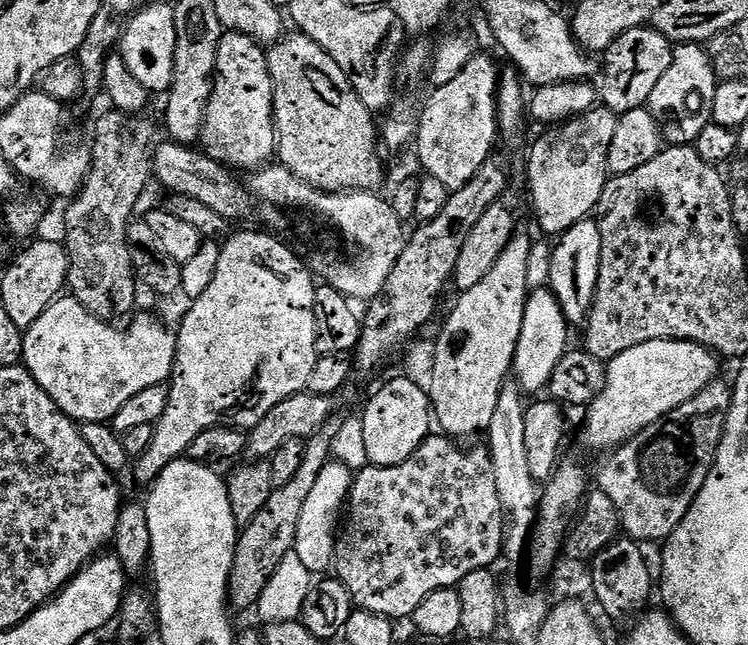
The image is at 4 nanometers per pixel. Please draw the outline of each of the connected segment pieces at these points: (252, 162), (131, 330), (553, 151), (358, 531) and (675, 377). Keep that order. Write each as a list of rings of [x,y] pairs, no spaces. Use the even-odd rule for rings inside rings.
[[[228,32],[218,46],[216,81],[206,106],[200,144],[207,156],[232,170],[256,170],[277,155],[274,94],[268,58],[265,49],[251,36]]]
[[[61,298],[55,300],[23,333],[24,354],[22,364],[28,369],[46,392],[63,410],[66,415],[81,425],[103,424],[112,421],[122,410],[122,405],[134,398],[146,386],[164,384],[171,377],[172,367],[176,361],[176,332],[163,328],[152,316],[133,315],[128,328],[128,336],[119,332],[109,321],[101,320],[88,312],[75,298]]]
[[[595,106],[589,109],[588,112],[582,113],[580,116],[573,116],[572,119],[564,123],[549,127],[544,130],[540,137],[532,144],[532,149],[528,152],[528,192],[532,195],[532,212],[536,215],[536,224],[548,236],[559,238],[563,236],[566,230],[570,230],[570,226],[574,226],[578,222],[589,219],[600,207],[600,199],[604,193],[604,188],[609,182],[608,175],[608,155],[610,154],[610,141],[614,138],[614,126],[616,125],[618,116],[617,113],[603,106]]]
[[[429,434],[398,466],[386,466],[377,468],[369,466],[359,469],[355,473],[352,481],[352,493],[348,496],[346,505],[346,523],[339,533],[336,541],[336,559],[334,561],[334,576],[346,586],[346,590],[352,596],[352,603],[356,608],[364,608],[374,614],[382,614],[393,622],[400,622],[400,619],[410,618],[414,610],[423,600],[434,594],[434,590],[443,588],[456,588],[473,570],[482,570],[483,568],[492,568],[496,559],[501,559],[502,547],[504,544],[504,511],[502,502],[498,498],[498,482],[494,480],[494,466],[492,465],[492,456],[489,454],[487,447],[480,448],[459,448],[455,439],[449,438],[443,434]]]
[[[659,340],[658,342],[642,342],[642,346],[634,346],[634,350],[626,350],[614,359],[607,361],[606,384],[604,389],[587,405],[588,417],[584,420],[584,444],[599,454],[607,454],[620,445],[632,440],[646,426],[658,422],[666,414],[680,408],[693,400],[707,384],[717,379],[717,357],[701,344],[691,344],[689,340]]]

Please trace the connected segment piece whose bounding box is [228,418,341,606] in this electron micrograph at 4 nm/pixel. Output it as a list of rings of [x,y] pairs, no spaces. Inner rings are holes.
[[[333,418],[326,421],[313,436],[308,437],[302,454],[302,466],[298,474],[286,482],[286,486],[273,488],[270,499],[250,523],[239,529],[234,550],[234,566],[228,583],[229,605],[253,604],[259,605],[262,590],[266,590],[266,582],[274,578],[278,566],[282,566],[282,558],[293,555],[298,534],[298,518],[302,518],[302,506],[306,506],[306,497],[309,496],[318,474],[332,460],[332,443],[338,438],[341,421]]]

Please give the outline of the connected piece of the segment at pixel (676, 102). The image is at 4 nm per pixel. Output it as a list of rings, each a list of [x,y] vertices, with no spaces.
[[[678,44],[673,47],[670,66],[662,74],[658,86],[654,86],[647,102],[647,110],[656,119],[660,135],[669,145],[695,145],[698,134],[712,123],[714,110],[714,90],[718,77],[707,47],[700,44]]]

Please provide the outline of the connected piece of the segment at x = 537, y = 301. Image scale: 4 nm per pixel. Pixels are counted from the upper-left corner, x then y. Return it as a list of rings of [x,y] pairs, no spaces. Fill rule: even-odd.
[[[547,287],[529,291],[522,318],[522,334],[518,334],[516,353],[512,359],[515,383],[519,384],[525,393],[543,393],[547,389],[554,374],[554,366],[558,366],[565,352],[569,351],[568,331],[570,325],[555,293]]]

